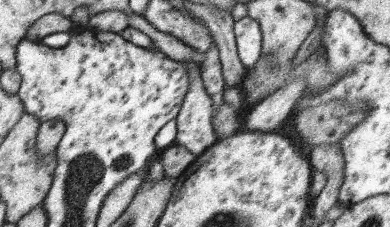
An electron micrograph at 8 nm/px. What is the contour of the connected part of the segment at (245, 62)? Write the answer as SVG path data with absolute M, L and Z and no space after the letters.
M246 16L234 21L233 29L237 41L237 55L242 66L248 69L254 66L261 57L262 29L260 29L260 23Z

